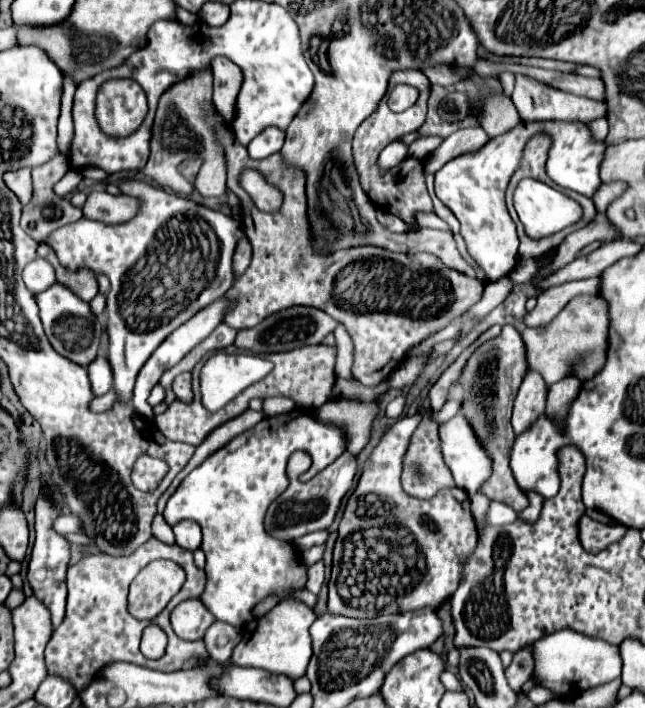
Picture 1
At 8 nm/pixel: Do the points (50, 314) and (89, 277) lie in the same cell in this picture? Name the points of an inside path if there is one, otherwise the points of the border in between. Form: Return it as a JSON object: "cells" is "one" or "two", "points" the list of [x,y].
{"cells":"two","points":[[57,282],[69,288],[69,290],[71,290],[73,294],[76,294],[79,298],[81,298],[82,301],[89,303]]}

